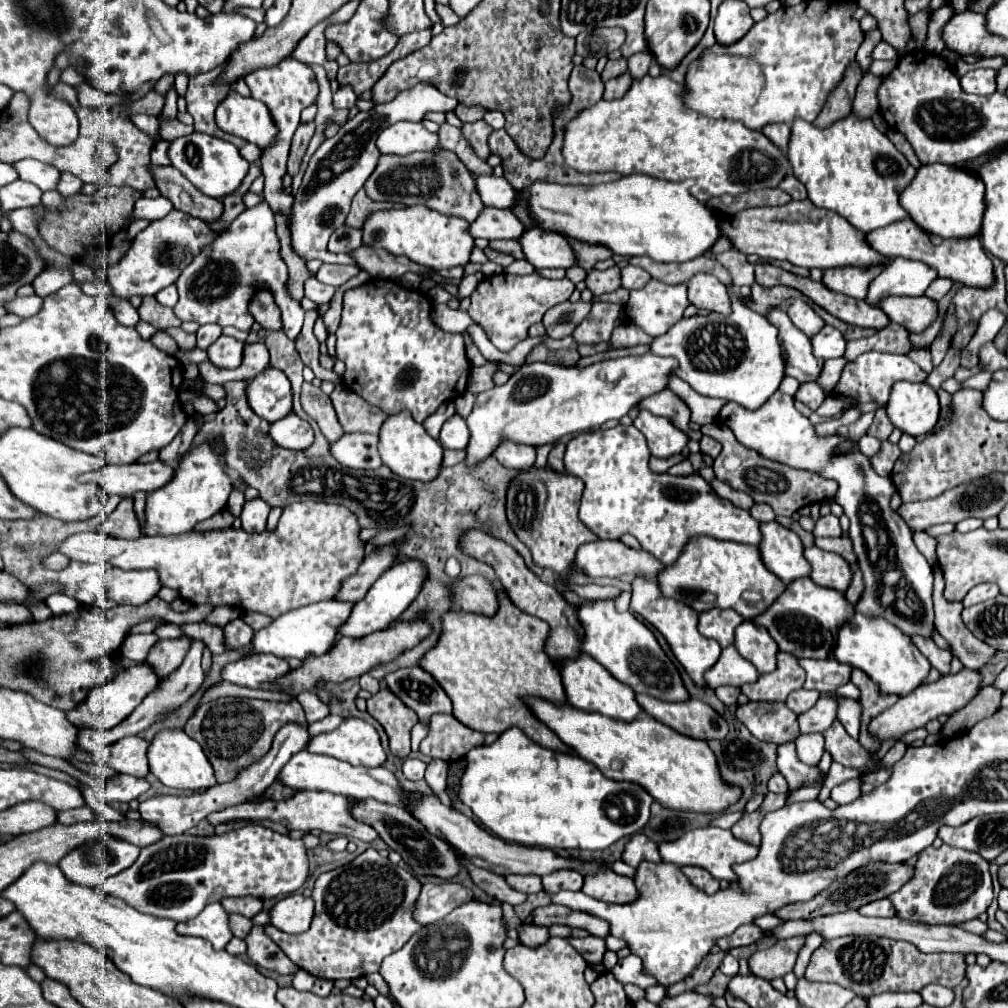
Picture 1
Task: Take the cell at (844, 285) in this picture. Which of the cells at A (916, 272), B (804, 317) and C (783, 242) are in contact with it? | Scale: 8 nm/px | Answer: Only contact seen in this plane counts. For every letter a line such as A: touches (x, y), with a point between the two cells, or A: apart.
A: touches (873, 279)
B: apart
C: touches (855, 266)

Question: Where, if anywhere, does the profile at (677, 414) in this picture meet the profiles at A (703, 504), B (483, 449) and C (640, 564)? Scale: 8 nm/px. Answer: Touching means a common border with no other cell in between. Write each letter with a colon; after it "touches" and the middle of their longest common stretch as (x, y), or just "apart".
A: apart
B: touches (651, 395)
C: apart

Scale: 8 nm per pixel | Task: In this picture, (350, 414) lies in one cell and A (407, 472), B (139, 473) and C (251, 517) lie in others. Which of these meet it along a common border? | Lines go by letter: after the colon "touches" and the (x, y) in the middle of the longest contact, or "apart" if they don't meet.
A: touches (382, 425)
B: apart
C: apart

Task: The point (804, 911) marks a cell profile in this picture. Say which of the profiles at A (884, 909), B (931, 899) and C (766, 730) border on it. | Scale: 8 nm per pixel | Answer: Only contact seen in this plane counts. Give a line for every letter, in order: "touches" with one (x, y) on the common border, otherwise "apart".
A: touches (872, 902)
B: touches (905, 883)
C: apart

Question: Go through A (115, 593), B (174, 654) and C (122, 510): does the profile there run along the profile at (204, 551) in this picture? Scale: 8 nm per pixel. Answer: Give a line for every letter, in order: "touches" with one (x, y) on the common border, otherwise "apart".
A: touches (143, 569)
B: apart
C: touches (119, 537)

